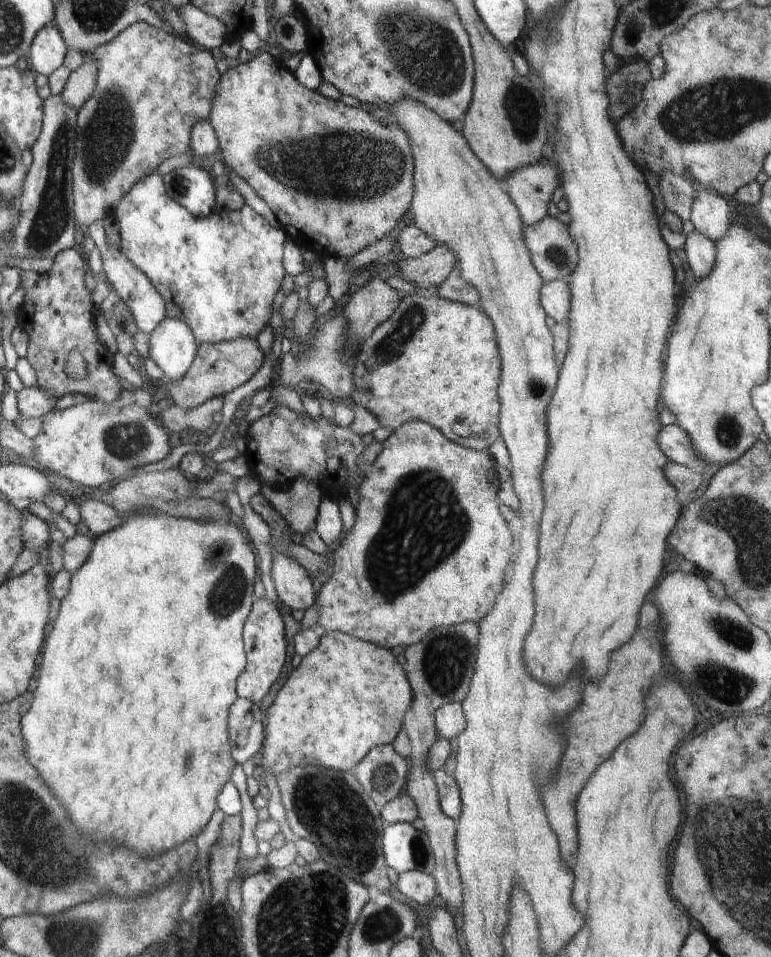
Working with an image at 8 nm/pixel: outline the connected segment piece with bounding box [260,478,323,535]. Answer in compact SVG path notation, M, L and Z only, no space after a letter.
M298 478L284 490L261 485L260 494L280 512L294 533L304 535L315 526L323 492L314 480Z

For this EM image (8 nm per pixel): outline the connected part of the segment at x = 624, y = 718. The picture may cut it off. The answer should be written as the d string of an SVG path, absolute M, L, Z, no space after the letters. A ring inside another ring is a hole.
M656 629L636 630L634 638L620 646L618 652L610 656L610 670L604 678L598 682L586 680L584 696L580 708L572 714L570 728L568 728L568 744L560 758L556 778L550 786L542 786L542 802L546 808L546 816L550 820L552 830L556 832L562 856L568 860L576 852L576 834L574 834L574 804L576 798L586 782L586 778L594 772L598 764L602 764L614 748L626 738L632 736L642 720L644 720L644 694L650 688L654 680L660 680L660 674L664 672L664 656L662 656L662 644L658 640ZM594 734L594 740L592 740Z

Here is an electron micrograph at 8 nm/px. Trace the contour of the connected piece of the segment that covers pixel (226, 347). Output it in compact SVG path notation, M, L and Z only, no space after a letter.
M248 336L232 338L226 342L218 342L218 344L199 344L197 352L186 374L178 378L176 382L166 383L166 386L162 388L172 398L174 405L184 410L202 406L217 396L224 397L226 392L232 392L244 385L258 372L265 359L256 337Z

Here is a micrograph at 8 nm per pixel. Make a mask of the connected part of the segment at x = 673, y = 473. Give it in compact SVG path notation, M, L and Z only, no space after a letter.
M667 461L666 466L666 478L668 482L674 486L676 490L676 496L680 500L683 506L688 506L694 498L698 498L698 490L700 490L700 484L702 484L702 476L697 472L694 472L691 468L682 464L676 464L672 461Z

